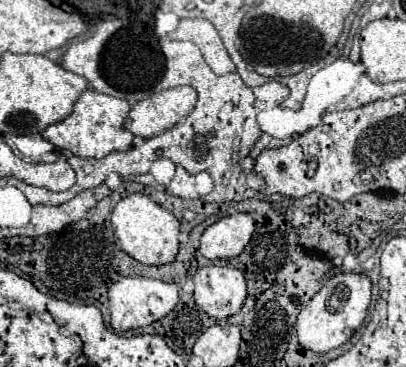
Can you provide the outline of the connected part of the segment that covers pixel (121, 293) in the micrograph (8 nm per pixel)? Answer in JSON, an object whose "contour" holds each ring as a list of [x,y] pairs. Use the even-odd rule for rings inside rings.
{"contour":[[[123,277],[109,289],[109,309],[111,309],[111,327],[115,331],[129,331],[147,327],[153,321],[163,319],[179,301],[179,287],[173,283],[163,283],[149,277]]]}

